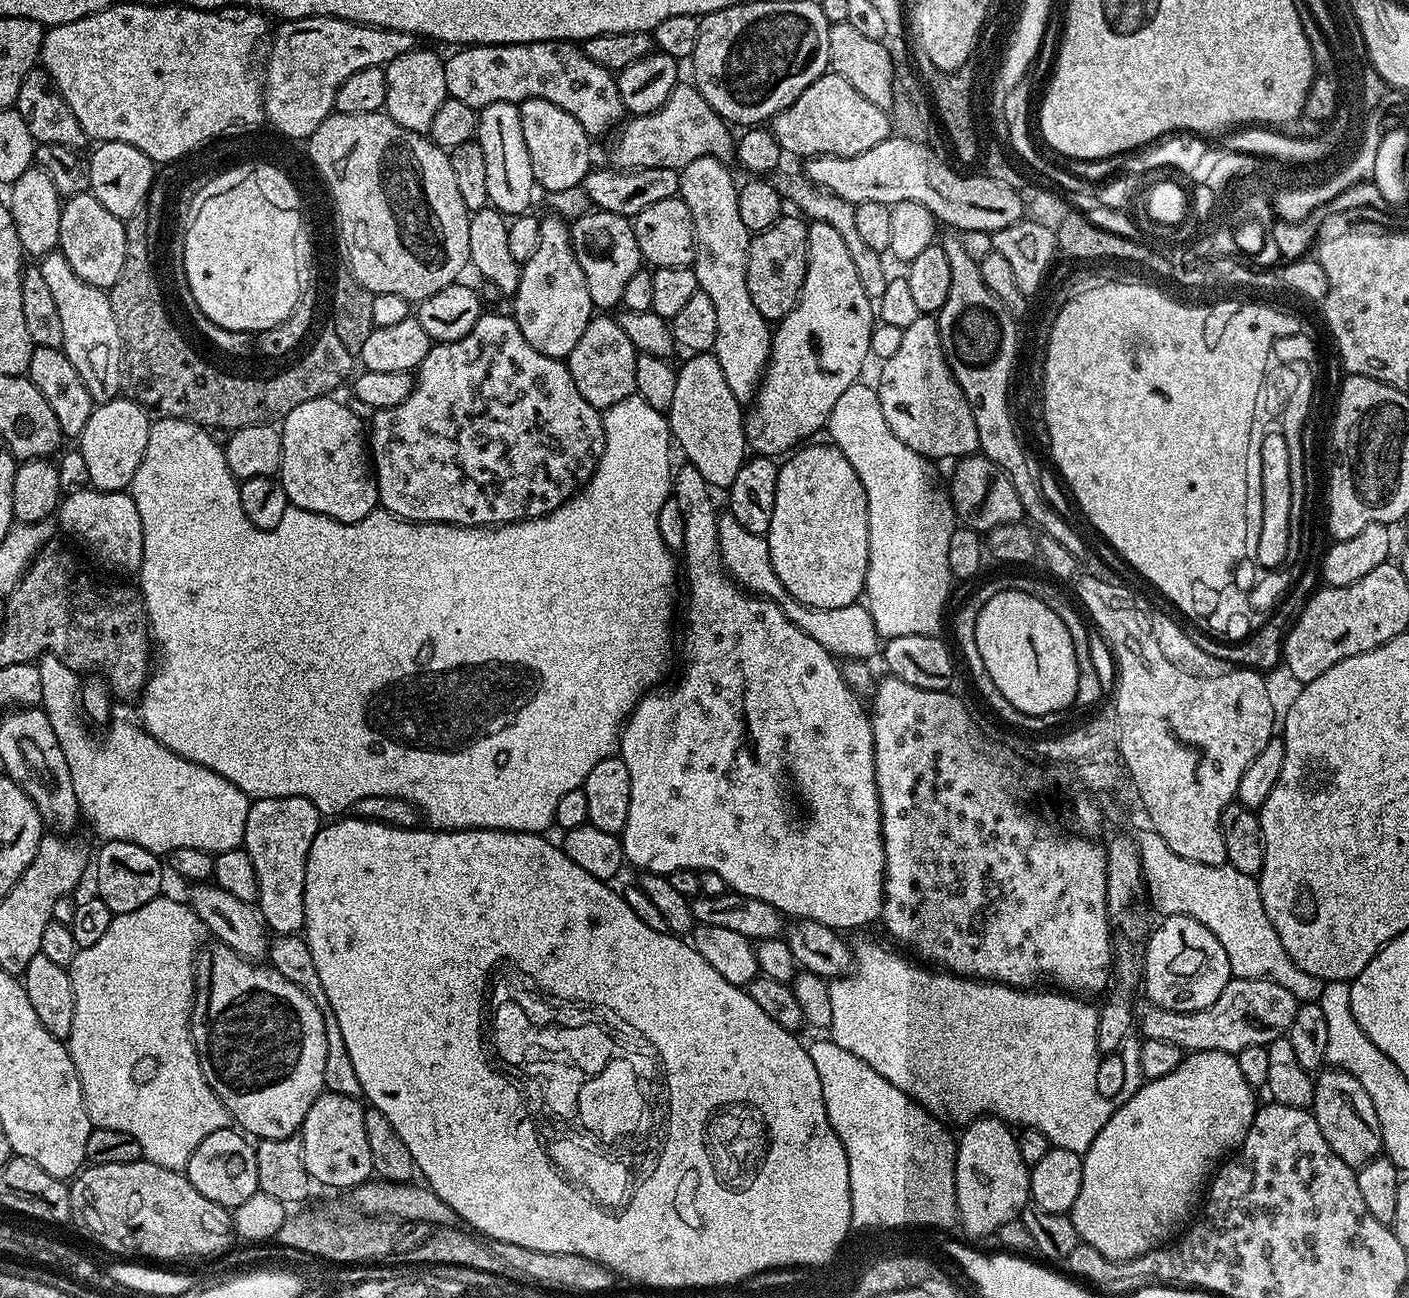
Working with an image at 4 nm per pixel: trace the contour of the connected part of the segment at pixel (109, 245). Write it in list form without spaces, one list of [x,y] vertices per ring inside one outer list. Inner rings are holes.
[[[91,191],[79,192],[78,195],[69,196],[63,201],[60,210],[58,251],[64,255],[66,262],[70,262],[74,274],[78,274],[78,278],[82,278],[82,282],[90,282],[90,286],[109,290],[117,281],[118,274],[122,271],[122,264],[126,260],[127,242],[124,226],[125,221],[119,216],[110,214],[110,210],[106,210],[106,206],[102,206],[102,202],[98,202],[98,198],[94,198]]]

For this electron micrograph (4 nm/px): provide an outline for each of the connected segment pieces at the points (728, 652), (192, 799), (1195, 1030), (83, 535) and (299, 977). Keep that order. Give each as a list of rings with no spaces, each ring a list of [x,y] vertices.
[[[684,462],[675,469],[672,481],[671,495],[676,500],[676,508],[680,511],[680,520],[684,523],[684,560],[682,556],[682,576],[688,579],[688,605],[684,608],[684,669],[680,672],[680,681],[673,688],[657,687],[640,697],[633,708],[632,713],[625,719],[620,733],[620,743],[618,745],[618,755],[622,762],[626,762],[626,770],[630,770],[630,814],[626,814],[626,826],[622,833],[624,842],[624,858],[629,865],[640,868],[641,873],[653,872],[659,876],[668,876],[674,870],[686,870],[695,868],[697,872],[713,871],[722,878],[722,882],[727,887],[738,894],[746,894],[750,898],[758,898],[762,902],[770,902],[778,911],[788,918],[799,918],[801,920],[813,920],[819,924],[824,924],[828,928],[845,930],[844,928],[860,928],[863,924],[872,924],[881,919],[884,911],[884,843],[882,842],[882,830],[880,829],[880,803],[878,802],[878,786],[876,785],[876,771],[874,770],[874,748],[872,738],[872,721],[866,715],[866,708],[859,704],[857,693],[853,692],[844,681],[844,674],[837,657],[831,656],[814,638],[810,638],[799,628],[786,618],[786,614],[780,609],[779,603],[775,599],[765,598],[759,594],[753,594],[740,587],[731,576],[727,575],[723,564],[720,562],[720,539],[718,538],[718,507],[712,501],[714,489],[712,485],[698,474],[698,470],[693,464]]]
[[[52,653],[41,659],[38,667],[42,678],[40,704],[54,726],[58,746],[66,754],[83,819],[92,823],[97,837],[103,832],[216,832],[216,836],[228,832],[233,846],[243,845],[250,797],[234,782],[174,754],[136,722],[113,723],[101,740],[91,736],[80,725],[82,682],[78,673]]]
[[[1235,978],[1202,1010],[1179,1012],[1166,1010],[1153,1000],[1140,998],[1132,1005],[1134,1028],[1143,1039],[1155,1038],[1162,1042],[1174,1042],[1185,1053],[1202,1050],[1222,1050],[1238,1053],[1246,1046],[1265,1046],[1273,1044],[1287,1033],[1294,1022],[1298,1001],[1287,988],[1273,980],[1255,980],[1254,978]]]
[[[83,486],[77,492],[63,497],[58,509],[58,524],[64,528],[92,555],[96,564],[108,572],[139,573],[142,566],[142,518],[138,518],[138,506],[127,491],[99,492],[91,486]]]
[[[303,935],[276,936],[269,943],[266,960],[275,968],[282,978],[294,982],[318,1006],[318,1014],[322,1014],[322,1022],[326,1026],[326,1074],[324,1087],[334,1094],[359,1097],[361,1095],[358,1074],[354,1070],[354,1062],[350,1062],[350,1050],[346,1050],[346,1042],[342,1042],[342,1030],[338,1030],[338,1018],[334,1018],[334,1010],[330,1010],[330,1002],[326,1002],[326,990],[322,990],[322,982],[318,982],[318,970],[314,966],[314,957],[310,954],[310,946]]]

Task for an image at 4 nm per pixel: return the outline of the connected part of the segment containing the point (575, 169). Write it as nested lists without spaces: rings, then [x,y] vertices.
[[[537,96],[521,100],[518,107],[522,118],[522,138],[526,138],[526,150],[530,150],[530,166],[537,185],[544,188],[545,193],[581,187],[594,163],[593,141],[588,132],[582,130],[578,118],[562,110],[562,106],[554,106],[554,102],[546,102]]]

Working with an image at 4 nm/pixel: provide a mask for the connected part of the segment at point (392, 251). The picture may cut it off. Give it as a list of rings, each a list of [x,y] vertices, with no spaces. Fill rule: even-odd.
[[[381,110],[371,112],[370,114],[342,114],[333,111],[331,116],[327,116],[314,130],[314,134],[308,137],[306,141],[307,159],[316,158],[316,163],[323,169],[324,174],[328,177],[329,183],[332,184],[333,191],[336,192],[337,204],[340,205],[341,219],[344,225],[344,235],[347,236],[348,248],[351,252],[350,266],[352,267],[352,276],[366,290],[373,294],[402,294],[410,302],[419,302],[430,298],[430,294],[438,294],[446,286],[457,283],[461,279],[460,271],[469,267],[470,261],[470,215],[466,202],[462,202],[462,193],[458,190],[458,181],[454,178],[454,170],[450,167],[450,158],[445,149],[440,148],[427,135],[411,132],[398,122],[394,122],[388,117],[387,112]]]

